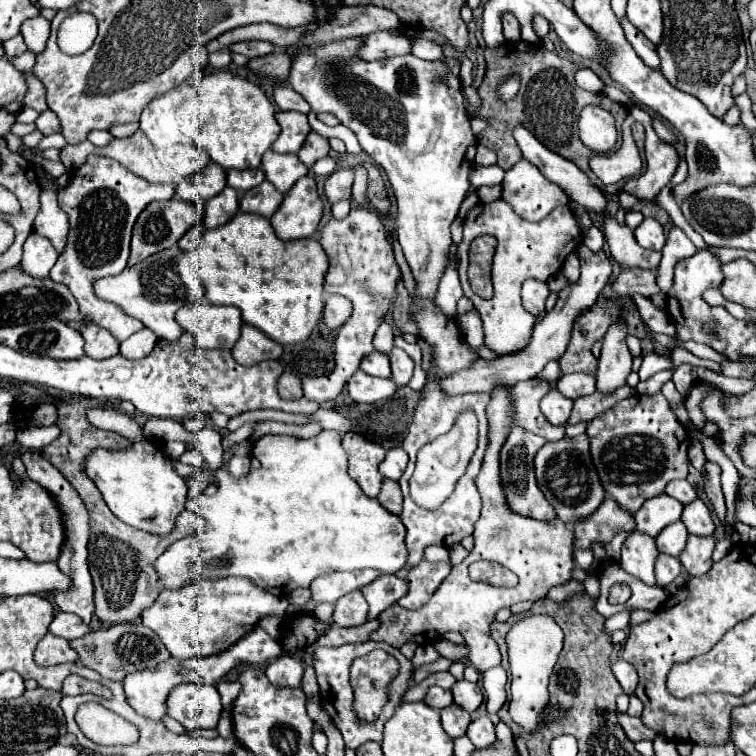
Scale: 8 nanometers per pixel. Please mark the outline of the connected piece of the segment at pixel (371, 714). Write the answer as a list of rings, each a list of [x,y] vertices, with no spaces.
[[[383,649],[359,657],[351,665],[351,685],[354,689],[353,708],[360,721],[377,718],[388,701],[387,683],[397,675],[397,661]]]

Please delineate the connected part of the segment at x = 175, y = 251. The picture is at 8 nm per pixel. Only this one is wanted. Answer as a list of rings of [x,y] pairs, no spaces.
[[[179,247],[165,249],[153,257],[147,257],[145,261],[141,261],[133,267],[127,267],[119,275],[95,281],[93,291],[97,293],[97,297],[101,297],[101,301],[115,303],[117,307],[123,309],[123,313],[129,313],[129,317],[137,317],[159,339],[177,341],[183,335],[181,325],[177,325],[177,321],[175,321],[177,309],[181,305],[195,303],[203,297],[203,295],[193,295],[191,289],[181,281],[179,273],[177,273],[177,261],[183,255],[185,253]]]

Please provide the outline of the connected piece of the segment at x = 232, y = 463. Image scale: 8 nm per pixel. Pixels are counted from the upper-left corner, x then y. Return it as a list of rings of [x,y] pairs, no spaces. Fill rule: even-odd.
[[[232,457],[227,464],[227,468],[234,477],[242,477],[249,472],[250,457]]]

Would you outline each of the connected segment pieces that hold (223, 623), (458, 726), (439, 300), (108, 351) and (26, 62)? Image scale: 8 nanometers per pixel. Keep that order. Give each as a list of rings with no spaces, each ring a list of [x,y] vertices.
[[[245,577],[197,579],[181,589],[165,589],[153,607],[141,613],[141,623],[153,629],[175,659],[207,657],[227,651],[233,643],[245,637],[265,615],[285,617],[287,599],[279,599],[269,591],[253,585]]]
[[[453,703],[445,709],[441,709],[441,725],[451,739],[465,735],[469,723],[471,723],[471,715],[465,709],[461,709],[459,705]]]
[[[451,245],[451,251],[449,251],[449,261],[451,263],[449,263],[445,275],[441,277],[441,283],[439,283],[439,289],[437,289],[437,297],[435,297],[437,307],[449,317],[455,317],[457,301],[463,297],[459,275],[457,275],[457,271],[453,267],[453,255],[455,255],[455,245]]]
[[[77,321],[73,325],[85,339],[85,353],[93,359],[109,359],[119,353],[119,343],[117,339],[107,331],[101,329],[99,325],[91,321]]]
[[[25,51],[23,55],[19,55],[10,58],[9,61],[14,65],[16,69],[19,69],[21,73],[33,73],[33,65],[35,65],[35,53],[31,51]]]

